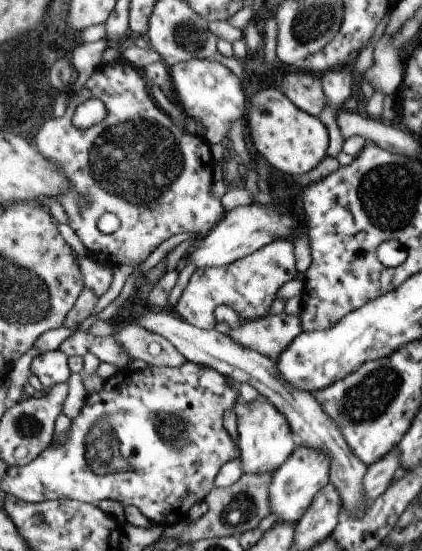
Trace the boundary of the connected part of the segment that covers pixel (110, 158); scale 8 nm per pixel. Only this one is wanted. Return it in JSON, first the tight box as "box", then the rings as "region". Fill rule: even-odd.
{"box":[33,57,227,268],"region":[[[123,57],[115,59],[107,64],[100,64],[98,69],[93,73],[93,76],[88,80],[85,88],[73,94],[73,96],[67,100],[65,114],[60,118],[53,117],[52,119],[49,119],[33,140],[37,148],[41,151],[41,154],[44,154],[44,157],[47,157],[48,159],[55,161],[64,170],[64,173],[67,173],[69,181],[73,183],[69,192],[66,195],[59,195],[57,201],[63,206],[67,218],[69,218],[69,225],[73,228],[77,236],[81,238],[81,242],[83,242],[85,248],[95,256],[96,260],[98,257],[99,264],[103,267],[115,268],[115,266],[119,264],[135,267],[139,262],[147,260],[147,258],[151,256],[151,252],[155,252],[157,246],[159,246],[161,242],[165,242],[167,238],[171,238],[171,236],[175,236],[175,234],[181,234],[181,232],[198,232],[200,237],[202,234],[211,232],[214,229],[214,226],[218,225],[227,214],[222,202],[216,196],[213,196],[212,193],[213,164],[216,164],[217,162],[213,159],[210,142],[205,140],[205,136],[201,138],[201,136],[189,134],[187,130],[181,128],[181,125],[177,126],[177,124],[171,120],[171,116],[169,116],[167,112],[163,112],[163,110],[155,104],[155,98],[149,94],[147,85],[148,84],[145,84],[145,80],[143,80],[143,76],[141,76],[141,74],[133,68],[133,65]],[[89,99],[101,99],[105,103],[107,116],[103,122],[92,126],[91,128],[77,128],[73,122],[77,107],[80,104],[87,102]],[[107,212],[115,214],[120,221],[120,227],[114,233],[105,234],[99,230],[99,218],[101,218],[103,214],[107,214]]]}

